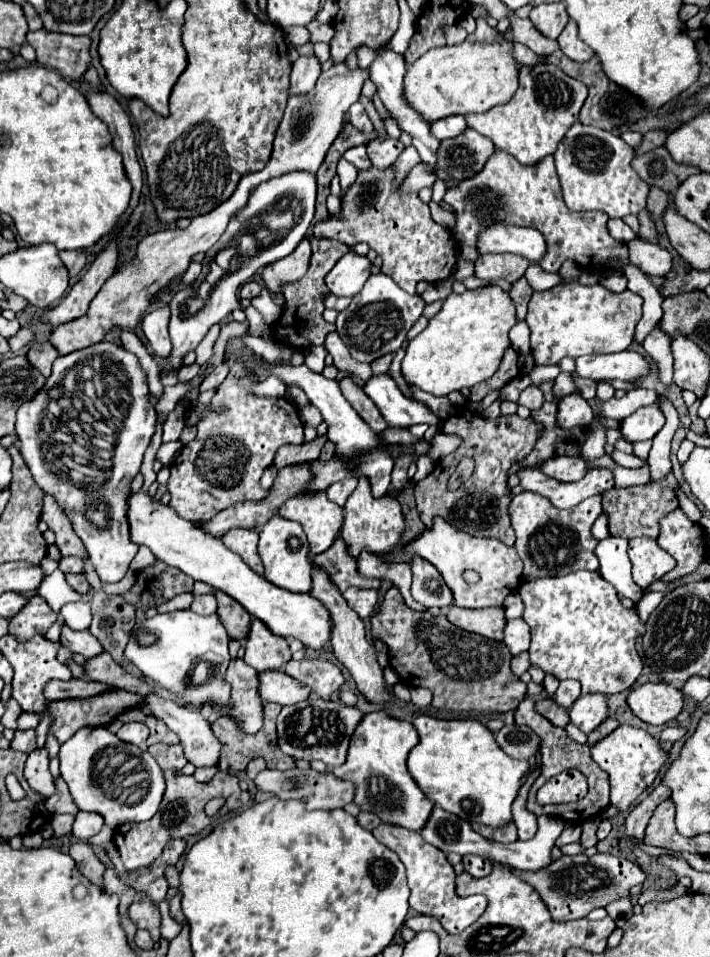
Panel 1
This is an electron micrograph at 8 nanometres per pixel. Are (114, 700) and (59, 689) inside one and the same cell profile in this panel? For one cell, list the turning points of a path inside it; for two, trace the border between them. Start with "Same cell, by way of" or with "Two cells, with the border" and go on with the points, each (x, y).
Two cells, with the border (50, 702), (65, 699), (91, 698), (97, 695), (102, 695), (107, 691), (112, 691), (114, 688)

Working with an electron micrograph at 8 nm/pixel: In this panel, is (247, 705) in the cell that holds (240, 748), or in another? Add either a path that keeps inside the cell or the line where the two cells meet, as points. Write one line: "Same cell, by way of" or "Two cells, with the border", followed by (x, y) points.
Two cells, with the border (231, 719), (246, 734), (257, 734), (264, 725), (264, 708), (266, 704)

